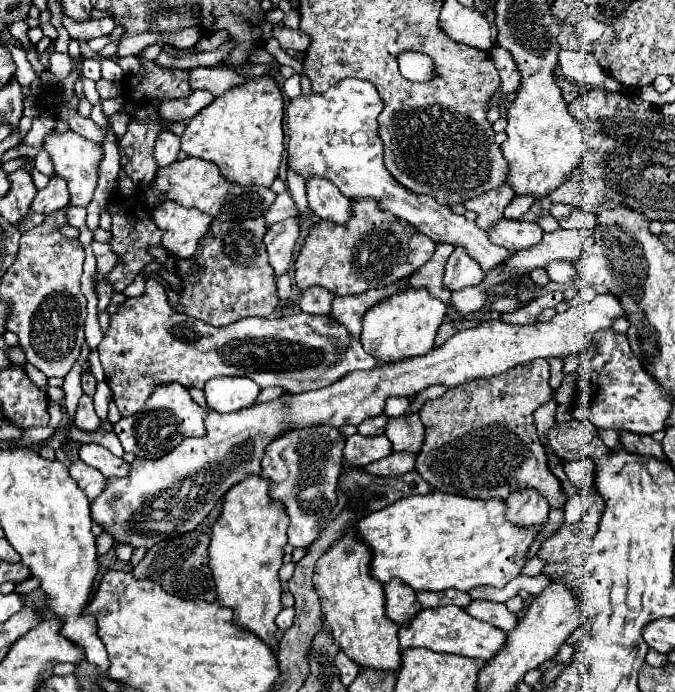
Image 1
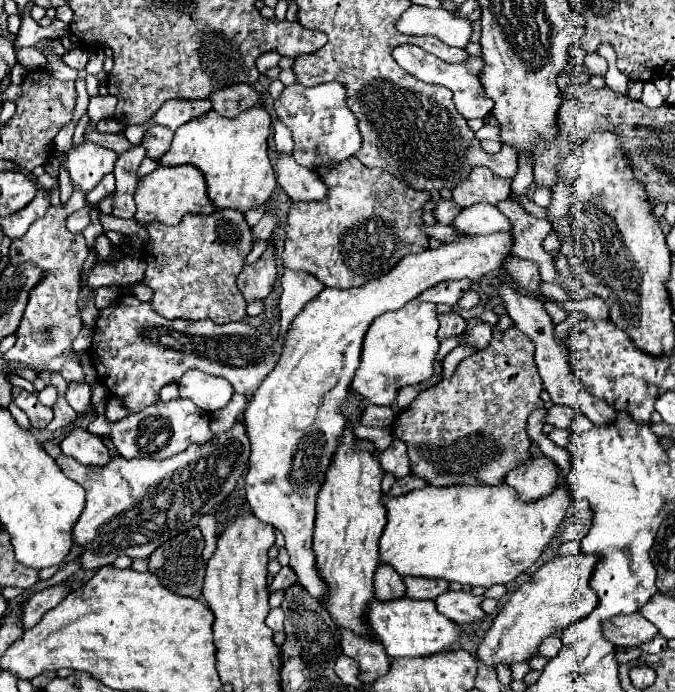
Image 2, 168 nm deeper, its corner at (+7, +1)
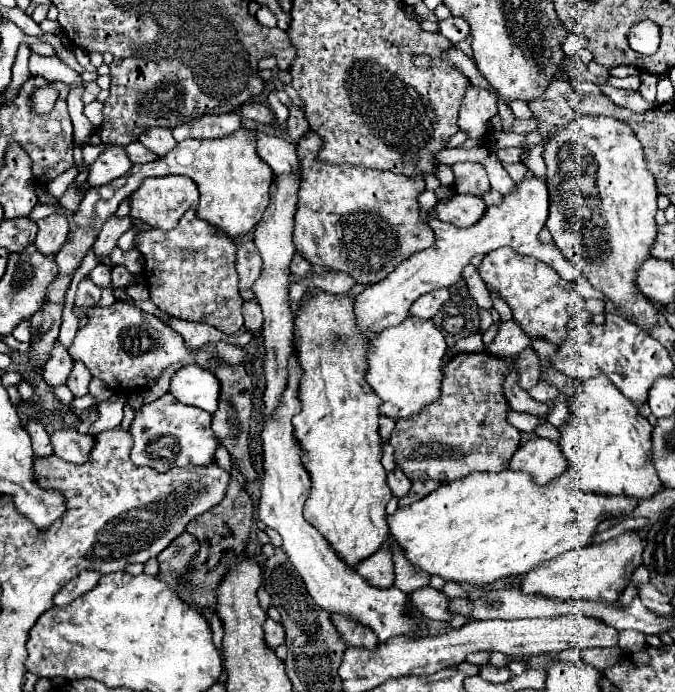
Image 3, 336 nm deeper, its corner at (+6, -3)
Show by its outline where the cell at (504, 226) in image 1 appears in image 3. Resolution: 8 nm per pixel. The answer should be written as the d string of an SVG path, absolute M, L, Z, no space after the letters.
M453 194L449 200L437 202L433 208L437 218L449 224L455 224L459 228L473 226L485 212L485 202L479 196L473 194Z

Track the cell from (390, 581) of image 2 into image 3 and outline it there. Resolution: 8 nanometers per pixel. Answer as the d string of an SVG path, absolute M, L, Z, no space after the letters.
M387 546L379 548L375 554L361 560L355 570L375 588L393 586L393 560L391 560L391 552Z

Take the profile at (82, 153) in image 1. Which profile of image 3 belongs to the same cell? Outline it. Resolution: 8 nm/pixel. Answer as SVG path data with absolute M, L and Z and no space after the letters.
M107 148L99 154L95 164L89 170L89 186L103 186L115 178L125 176L131 170L133 162L129 160L125 148Z

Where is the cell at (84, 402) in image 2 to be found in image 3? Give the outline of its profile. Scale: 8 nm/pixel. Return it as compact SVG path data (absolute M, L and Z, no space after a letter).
M73 360L73 370L71 370L69 378L67 378L67 388L69 388L77 398L79 398L79 396L85 396L85 394L89 392L89 390L87 390L89 380L91 380L91 372L87 370L87 366L85 366L83 362Z

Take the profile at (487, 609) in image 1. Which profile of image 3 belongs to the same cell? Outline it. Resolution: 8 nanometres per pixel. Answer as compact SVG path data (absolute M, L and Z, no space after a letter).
M423 586L423 588L417 588L417 592L411 592L409 594L409 602L425 616L425 618L431 618L431 620L441 620L441 622L447 622L451 620L449 616L449 598L441 592L441 590L435 590L431 586Z

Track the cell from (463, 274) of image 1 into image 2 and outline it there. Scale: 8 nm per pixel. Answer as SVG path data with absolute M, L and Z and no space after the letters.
M462 278L462 280L446 280L446 282L440 282L428 290L424 290L418 298L422 302L434 302L434 304L450 304L450 306L456 306L458 300L472 288L472 280L468 278Z

